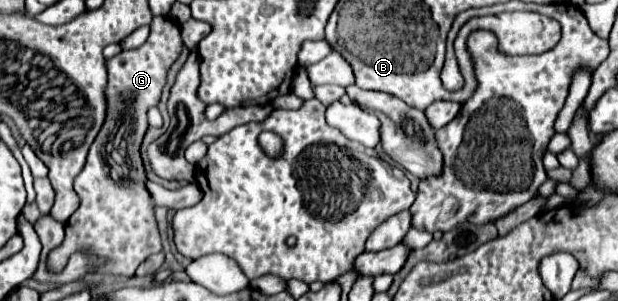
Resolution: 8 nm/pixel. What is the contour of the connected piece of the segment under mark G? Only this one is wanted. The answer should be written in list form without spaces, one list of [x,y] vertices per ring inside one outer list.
[[[154,16],[150,38],[146,40],[144,46],[140,46],[136,50],[124,50],[106,62],[106,68],[108,68],[108,86],[104,92],[106,94],[106,118],[104,118],[104,124],[94,140],[94,144],[90,146],[84,170],[76,176],[74,190],[80,196],[80,208],[64,224],[66,238],[64,238],[62,246],[50,252],[50,258],[48,258],[50,270],[60,272],[66,266],[70,254],[84,252],[84,254],[92,254],[96,258],[108,260],[94,274],[134,276],[136,268],[148,256],[162,250],[160,234],[158,234],[158,226],[156,226],[156,216],[154,216],[154,204],[152,204],[150,192],[146,188],[148,178],[146,178],[144,162],[140,156],[140,146],[142,146],[144,134],[148,130],[148,116],[146,116],[148,108],[158,106],[160,96],[162,96],[162,88],[164,88],[166,76],[168,76],[166,72],[178,60],[178,56],[182,54],[182,48],[184,48],[184,44],[180,38],[178,24],[172,22],[172,18],[168,18],[168,16]]]

